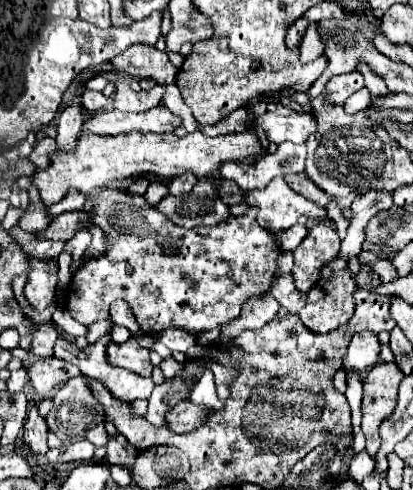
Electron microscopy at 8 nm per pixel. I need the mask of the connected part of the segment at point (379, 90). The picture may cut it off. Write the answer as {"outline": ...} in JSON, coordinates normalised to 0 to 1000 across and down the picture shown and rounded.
{"outline":[[[877,131],[872,139],[867,139],[877,151],[881,151],[881,167],[886,167],[886,180],[906,192],[906,200],[915,200],[915,196],[935,196],[935,192],[949,192],[944,184],[939,184],[939,176],[930,171],[930,163],[925,159],[915,159],[886,131]]]}

